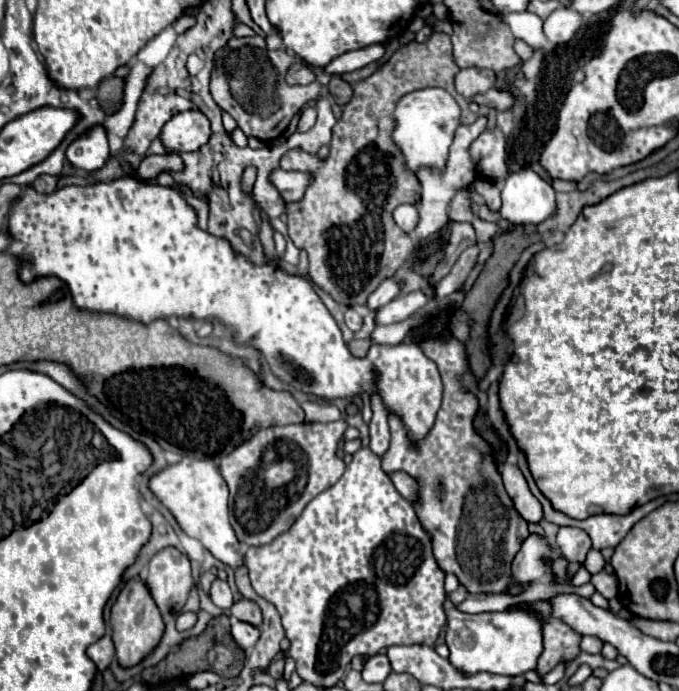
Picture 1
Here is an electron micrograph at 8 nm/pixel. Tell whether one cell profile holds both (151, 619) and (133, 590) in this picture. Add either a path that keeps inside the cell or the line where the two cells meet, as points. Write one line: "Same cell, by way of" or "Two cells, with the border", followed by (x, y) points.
Same cell, by way of (148, 612)

